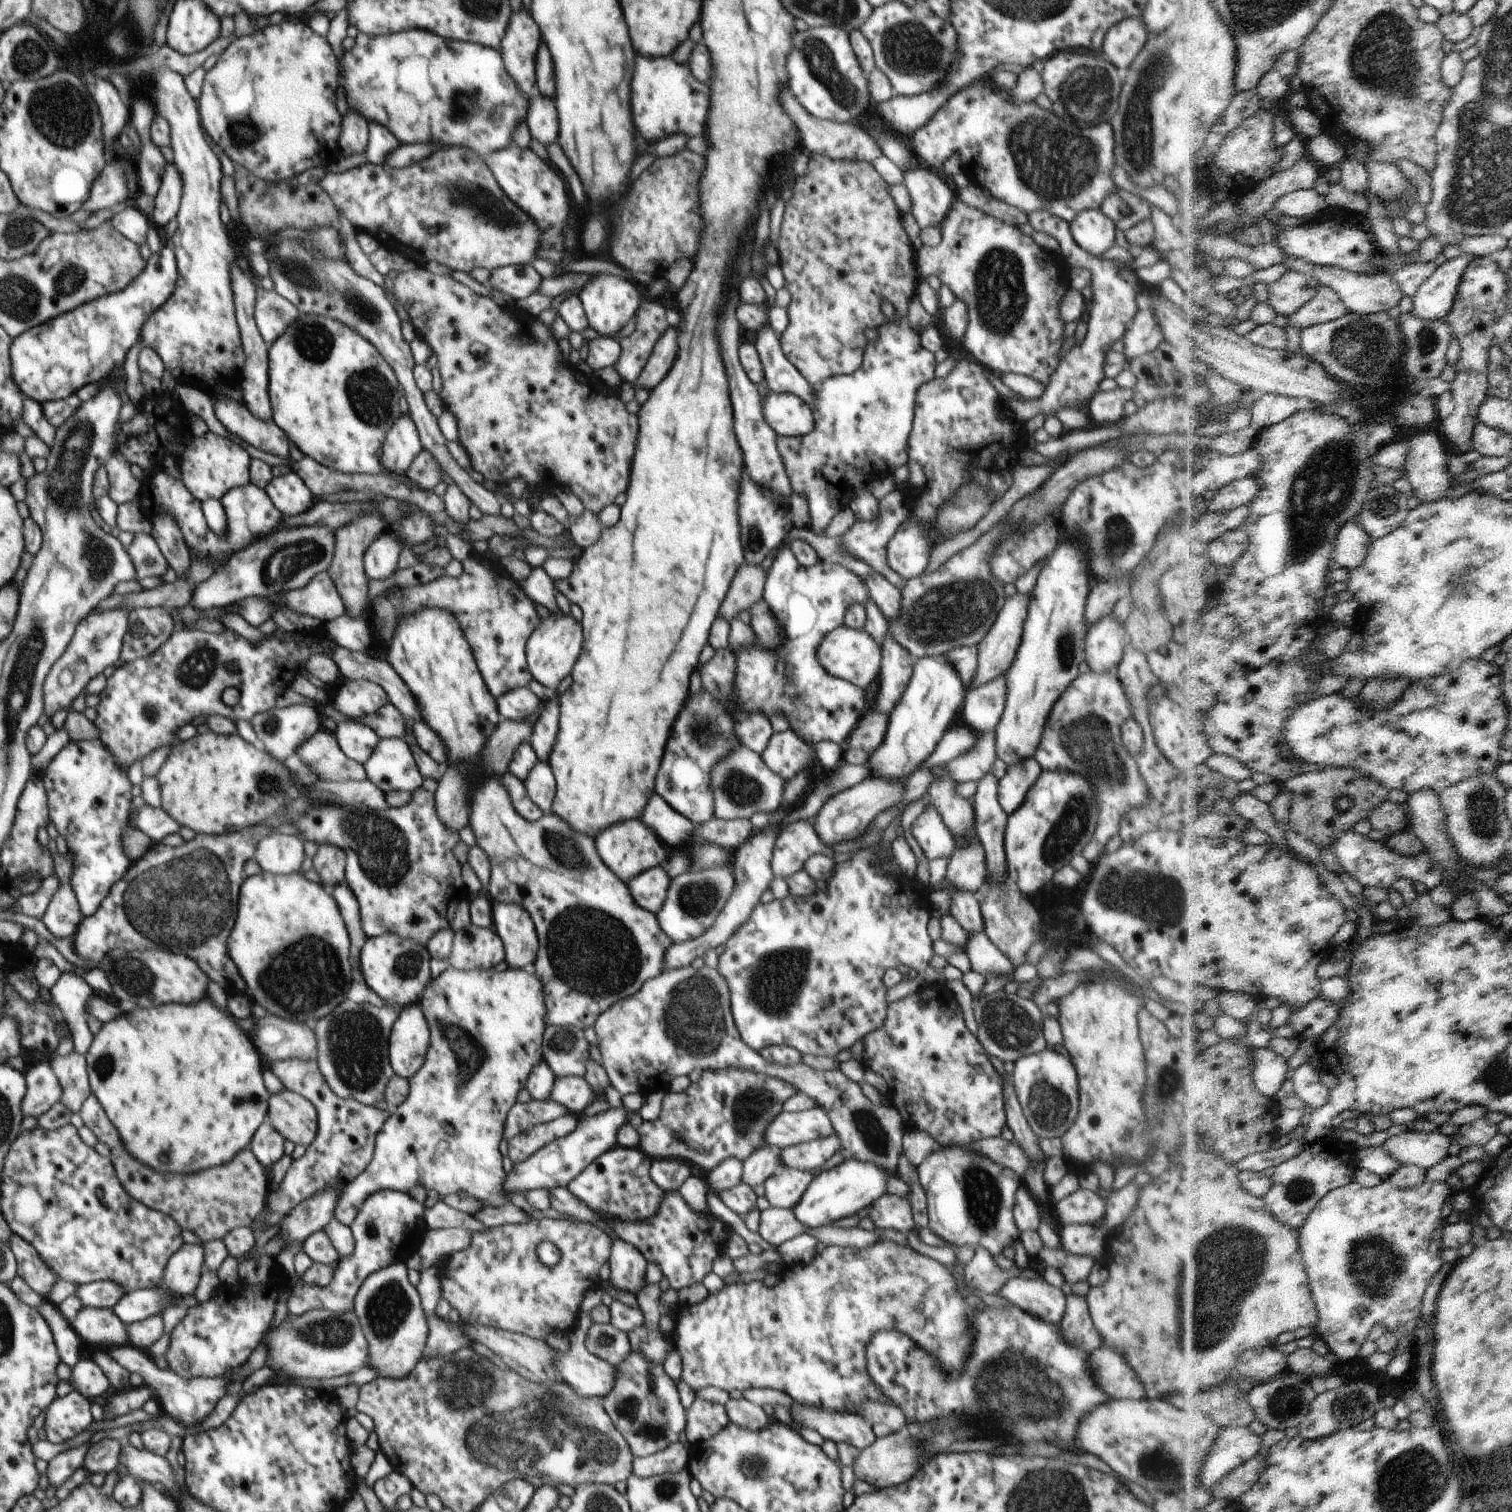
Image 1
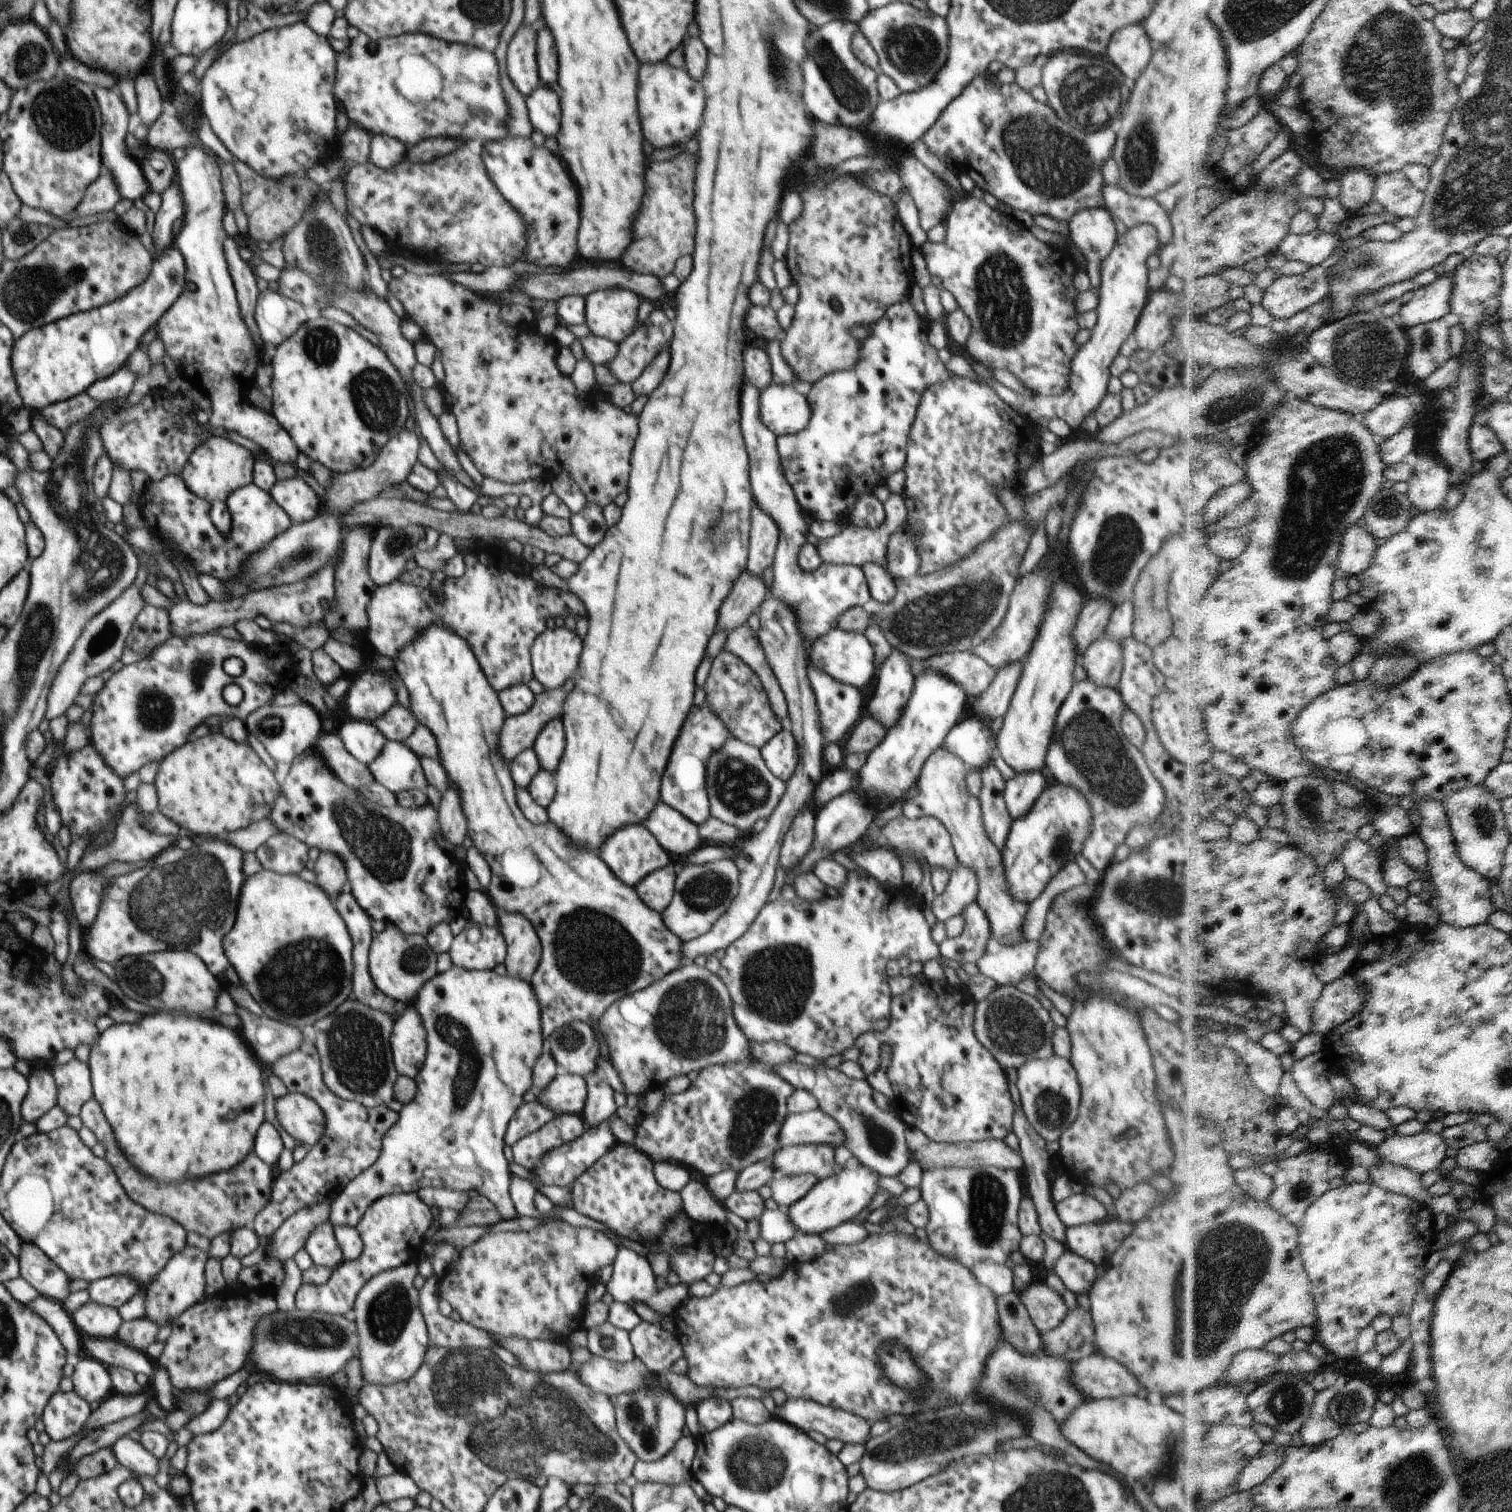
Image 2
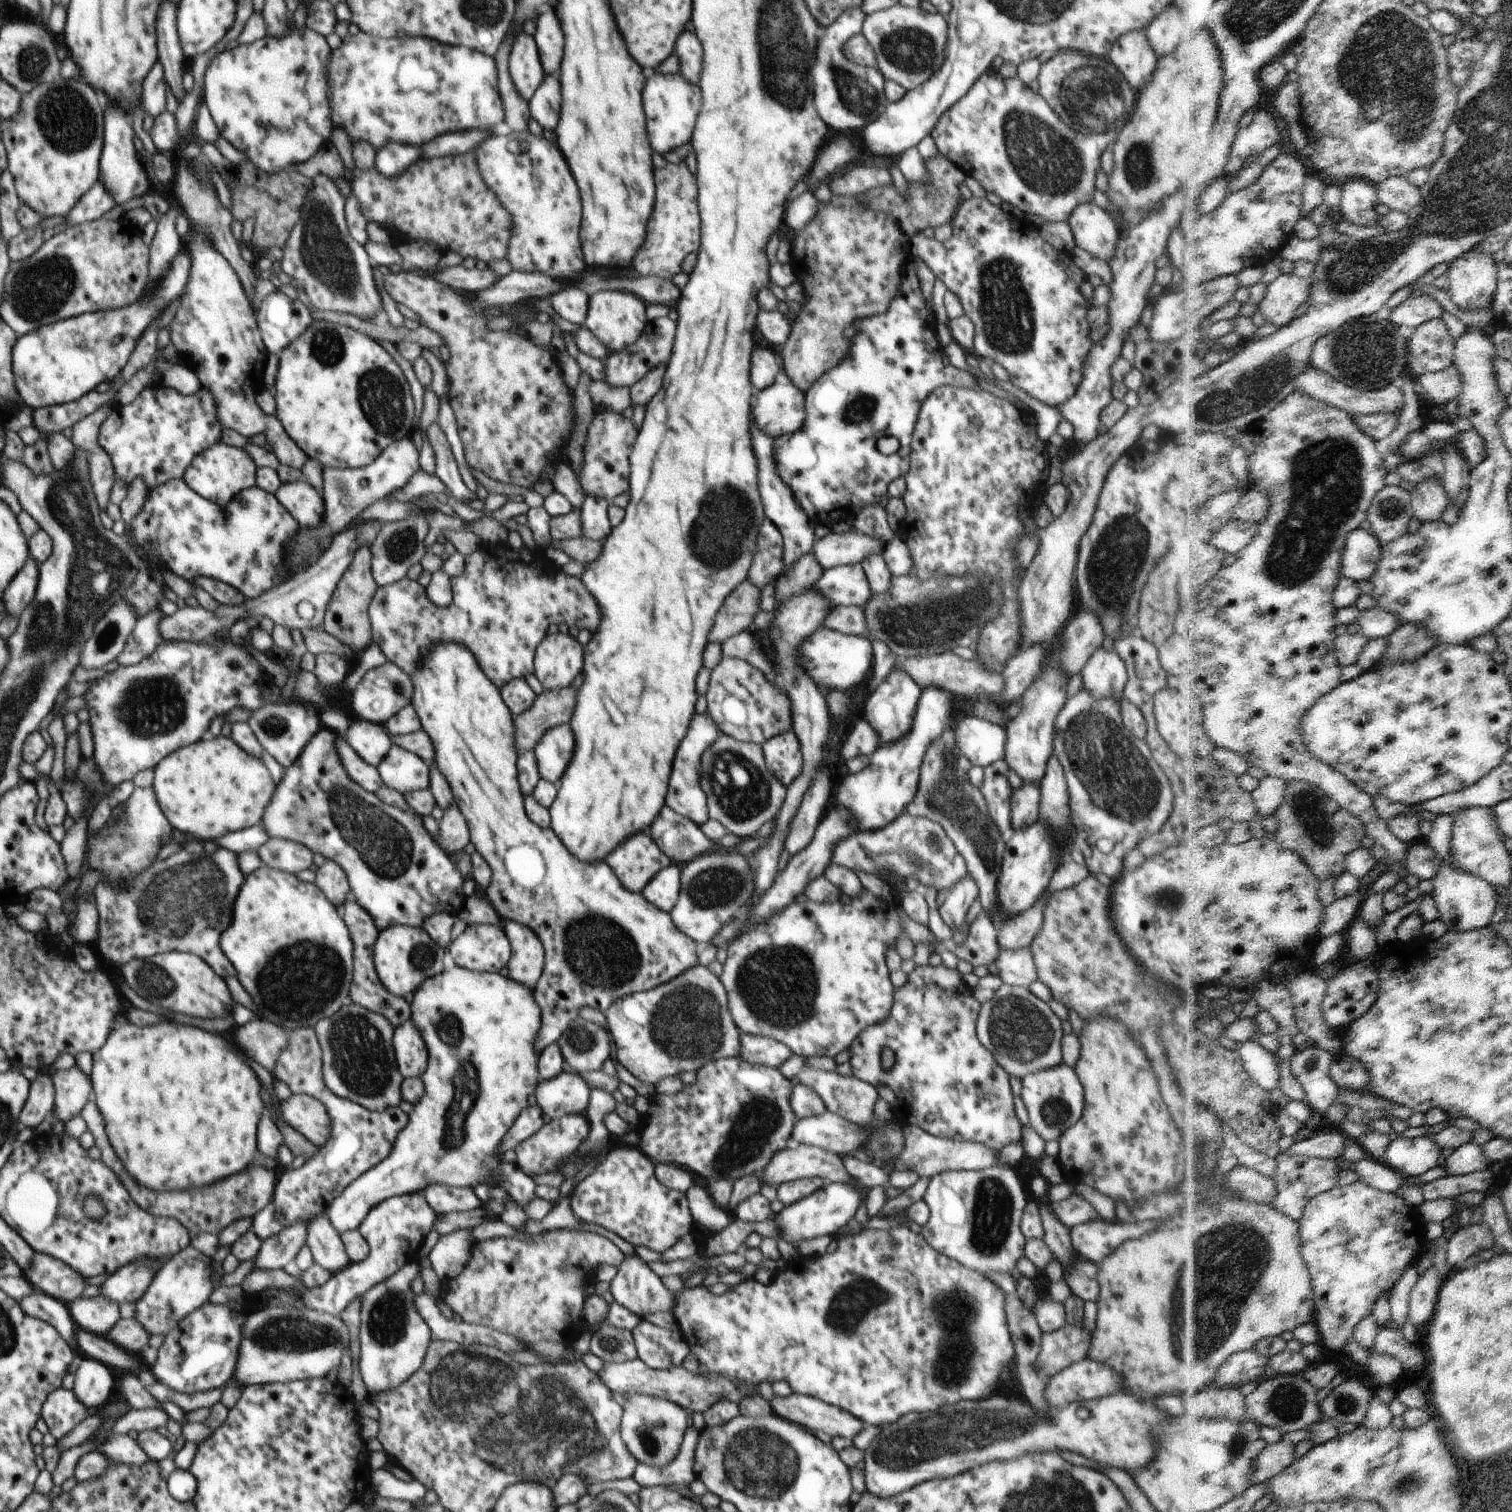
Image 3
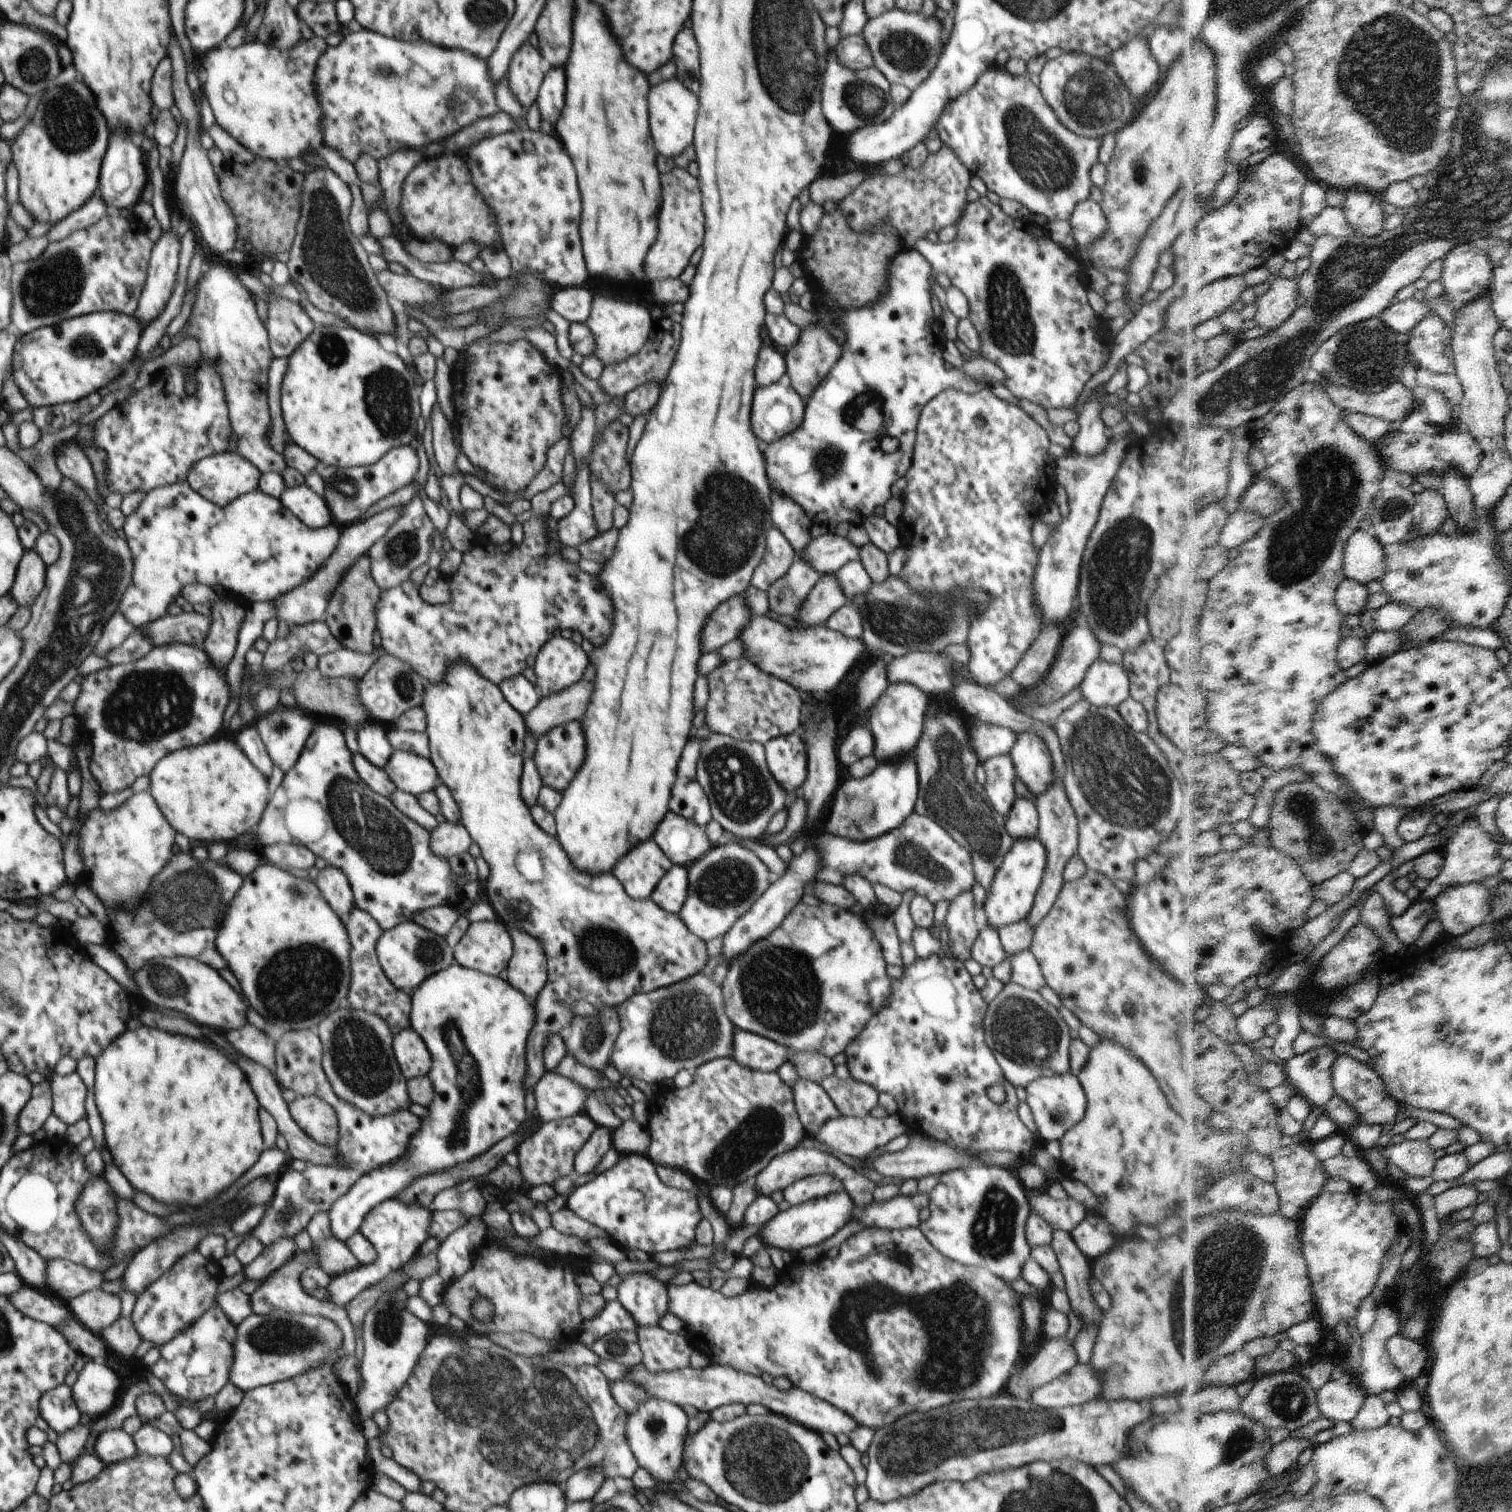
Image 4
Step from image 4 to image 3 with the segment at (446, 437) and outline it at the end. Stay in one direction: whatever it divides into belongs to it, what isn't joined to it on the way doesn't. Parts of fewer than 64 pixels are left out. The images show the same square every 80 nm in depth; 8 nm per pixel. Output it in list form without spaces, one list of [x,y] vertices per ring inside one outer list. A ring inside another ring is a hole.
[[[438,421],[428,427],[427,438],[435,452],[435,475],[452,490],[452,500],[469,504],[476,497],[476,493],[464,484],[450,443]]]

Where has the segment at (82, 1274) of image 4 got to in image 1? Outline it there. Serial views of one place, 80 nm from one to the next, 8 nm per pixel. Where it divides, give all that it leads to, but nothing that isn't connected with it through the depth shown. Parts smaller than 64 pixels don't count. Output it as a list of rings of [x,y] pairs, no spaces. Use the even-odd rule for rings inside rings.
[[[12,1235],[10,1241],[6,1241],[8,1246],[15,1254],[17,1262],[17,1276],[22,1277],[41,1297],[45,1298],[50,1292],[50,1288],[54,1286],[54,1282],[58,1280],[58,1275],[42,1260],[38,1251],[26,1239],[20,1238],[18,1235]]]

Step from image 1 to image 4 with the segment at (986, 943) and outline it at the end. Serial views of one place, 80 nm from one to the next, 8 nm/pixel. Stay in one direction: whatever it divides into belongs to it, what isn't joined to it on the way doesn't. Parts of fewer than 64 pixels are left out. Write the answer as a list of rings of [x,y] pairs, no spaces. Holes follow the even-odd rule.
[[[1029,949],[1017,952],[1008,957],[1012,959],[1011,980],[1016,984],[1022,985],[1027,989],[1032,989],[1033,991],[1038,991],[1047,985],[1038,961]]]

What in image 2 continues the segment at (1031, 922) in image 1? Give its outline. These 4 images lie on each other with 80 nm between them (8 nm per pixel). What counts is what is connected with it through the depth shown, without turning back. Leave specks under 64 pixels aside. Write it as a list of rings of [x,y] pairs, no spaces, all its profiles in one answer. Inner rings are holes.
[[[940,745],[927,756],[917,780],[917,793],[903,804],[902,815],[910,820],[928,815],[936,817],[944,824],[950,833],[959,864],[977,874],[979,884],[977,904],[988,917],[991,936],[1003,945],[1013,945],[1025,940],[1022,931],[1028,905],[1019,903],[1009,893],[1003,856],[985,831],[979,798],[968,791],[964,781],[969,772],[968,767],[959,756],[945,749],[944,745]]]

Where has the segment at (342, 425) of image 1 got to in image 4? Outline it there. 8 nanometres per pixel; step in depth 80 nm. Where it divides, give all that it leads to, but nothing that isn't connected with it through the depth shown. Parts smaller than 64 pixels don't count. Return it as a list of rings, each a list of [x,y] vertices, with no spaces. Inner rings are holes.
[[[319,322],[307,336],[307,339],[299,344],[288,360],[287,374],[281,384],[281,415],[291,440],[320,462],[324,462],[327,466],[338,466],[338,468],[370,466],[378,462],[389,450],[412,445],[415,442],[414,440],[418,437],[416,429],[418,428],[418,418],[421,416],[419,399],[421,388],[416,385],[409,366],[402,361],[402,358],[393,349],[385,347],[383,341],[376,336],[359,331],[348,324],[329,323],[326,325],[323,322]]]

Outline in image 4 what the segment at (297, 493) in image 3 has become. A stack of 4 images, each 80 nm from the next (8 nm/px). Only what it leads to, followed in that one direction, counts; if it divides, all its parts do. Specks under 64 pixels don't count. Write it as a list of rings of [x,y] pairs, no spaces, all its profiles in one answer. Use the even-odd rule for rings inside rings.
[[[306,484],[287,488],[279,499],[310,528],[319,529],[334,522],[325,499],[314,493]]]

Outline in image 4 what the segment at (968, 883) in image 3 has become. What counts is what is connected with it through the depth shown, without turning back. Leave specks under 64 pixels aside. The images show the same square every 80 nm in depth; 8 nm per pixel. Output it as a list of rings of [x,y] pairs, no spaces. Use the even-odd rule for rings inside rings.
[[[964,891],[959,894],[953,901],[950,901],[946,916],[945,928],[949,938],[947,946],[952,956],[960,962],[972,959],[971,948],[981,931],[974,917],[975,895],[976,891]]]

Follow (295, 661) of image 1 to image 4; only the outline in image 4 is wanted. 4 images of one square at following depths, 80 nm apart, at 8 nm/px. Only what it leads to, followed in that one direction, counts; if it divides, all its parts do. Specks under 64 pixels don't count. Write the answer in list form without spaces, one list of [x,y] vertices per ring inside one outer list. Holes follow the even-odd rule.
[[[170,643],[159,647],[152,647],[151,651],[148,652],[144,658],[129,662],[128,664],[111,665],[84,676],[80,685],[80,693],[73,703],[73,712],[74,716],[78,718],[80,731],[88,737],[88,743],[92,748],[92,756],[90,756],[88,768],[94,780],[98,783],[101,795],[114,794],[114,792],[122,792],[122,790],[130,788],[132,784],[134,784],[136,778],[140,778],[140,776],[144,776],[144,774],[149,775],[154,766],[156,766],[156,763],[167,754],[186,747],[196,746],[205,743],[206,740],[210,740],[218,730],[222,729],[224,710],[225,707],[228,706],[228,702],[230,702],[229,684],[225,682],[224,673],[219,671],[211,663],[202,647],[185,645],[182,643]]]

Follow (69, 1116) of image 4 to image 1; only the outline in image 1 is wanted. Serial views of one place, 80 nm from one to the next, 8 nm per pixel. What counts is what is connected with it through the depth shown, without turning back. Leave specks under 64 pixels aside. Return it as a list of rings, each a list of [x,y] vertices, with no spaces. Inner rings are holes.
[[[73,1051],[64,1057],[54,1053],[48,1059],[63,1090],[60,1102],[70,1112],[80,1112],[84,1101],[91,1095],[85,1056]]]

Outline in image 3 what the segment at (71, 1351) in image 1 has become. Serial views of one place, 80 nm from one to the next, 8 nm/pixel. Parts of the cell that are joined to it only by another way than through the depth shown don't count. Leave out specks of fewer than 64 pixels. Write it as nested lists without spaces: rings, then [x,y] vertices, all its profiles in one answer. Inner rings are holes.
[[[34,1288],[28,1296],[19,1300],[19,1305],[26,1314],[54,1326],[62,1338],[73,1346],[76,1324],[67,1304]]]

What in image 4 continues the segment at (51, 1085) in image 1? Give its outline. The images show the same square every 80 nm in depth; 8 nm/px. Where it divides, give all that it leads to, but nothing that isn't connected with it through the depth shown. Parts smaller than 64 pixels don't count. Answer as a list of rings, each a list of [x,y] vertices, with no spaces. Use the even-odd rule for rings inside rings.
[[[49,1077],[40,1084],[33,1085],[30,1100],[20,1111],[17,1125],[19,1134],[30,1134],[37,1136],[46,1118],[53,1114],[53,1096],[51,1091],[51,1081]]]

